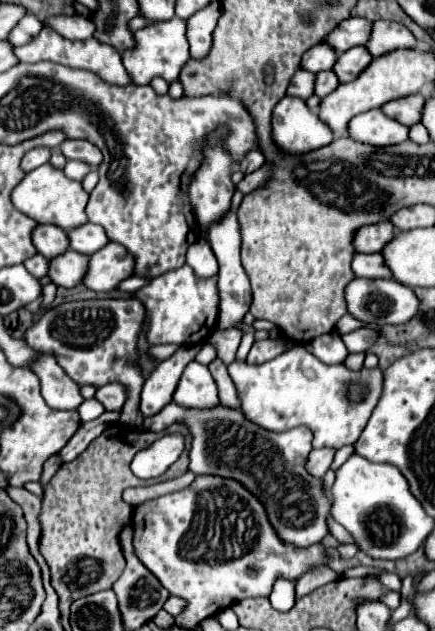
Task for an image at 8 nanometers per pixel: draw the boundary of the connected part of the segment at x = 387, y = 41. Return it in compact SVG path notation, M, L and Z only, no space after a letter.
M375 20L371 24L371 34L365 42L365 48L371 56L381 56L383 52L391 52L395 48L417 48L417 42L403 24L391 20Z

